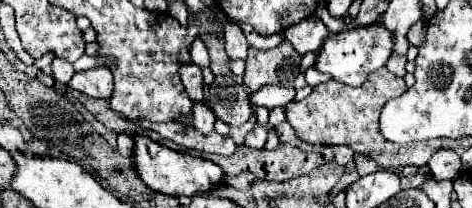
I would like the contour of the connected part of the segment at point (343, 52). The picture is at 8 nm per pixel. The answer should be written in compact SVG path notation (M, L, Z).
M380 24L364 26L364 30L348 30L348 34L332 34L324 40L322 50L318 50L316 68L320 72L332 74L334 80L348 84L348 86L362 86L366 78L382 68L392 54L392 34L382 30Z

